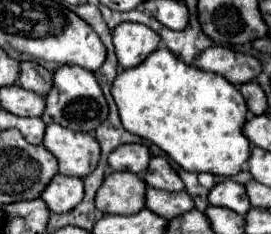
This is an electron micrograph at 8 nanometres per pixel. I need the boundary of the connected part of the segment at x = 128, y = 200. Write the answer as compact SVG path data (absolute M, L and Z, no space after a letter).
M132 172L106 174L96 192L96 208L104 214L136 214L144 208L146 184Z

